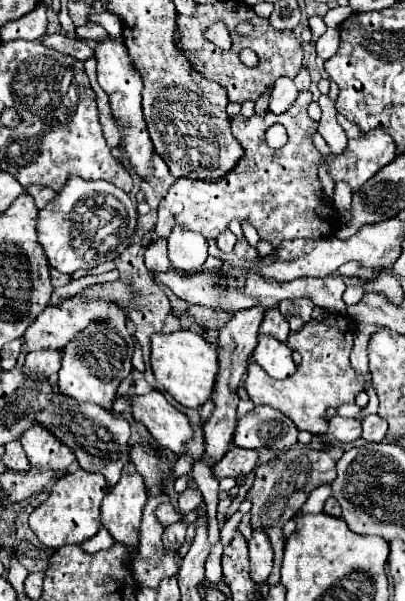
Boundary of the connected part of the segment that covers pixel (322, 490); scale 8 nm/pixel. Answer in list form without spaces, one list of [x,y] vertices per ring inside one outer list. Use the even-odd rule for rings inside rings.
[[[322,485],[318,489],[314,489],[308,497],[308,501],[302,507],[302,513],[322,513],[324,501],[330,497],[330,485]]]

